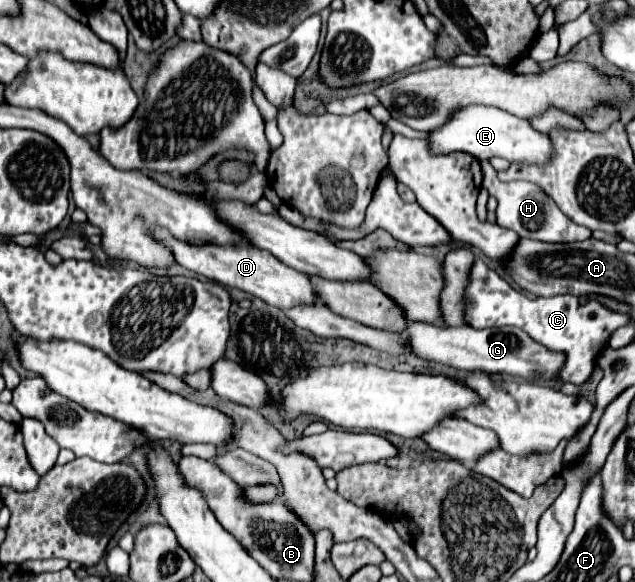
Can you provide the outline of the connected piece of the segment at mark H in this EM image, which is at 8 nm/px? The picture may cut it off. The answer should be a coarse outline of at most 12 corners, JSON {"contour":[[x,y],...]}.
{"contour":[[502,183],[496,223],[520,237],[570,243],[590,229],[570,221],[534,183]]}

